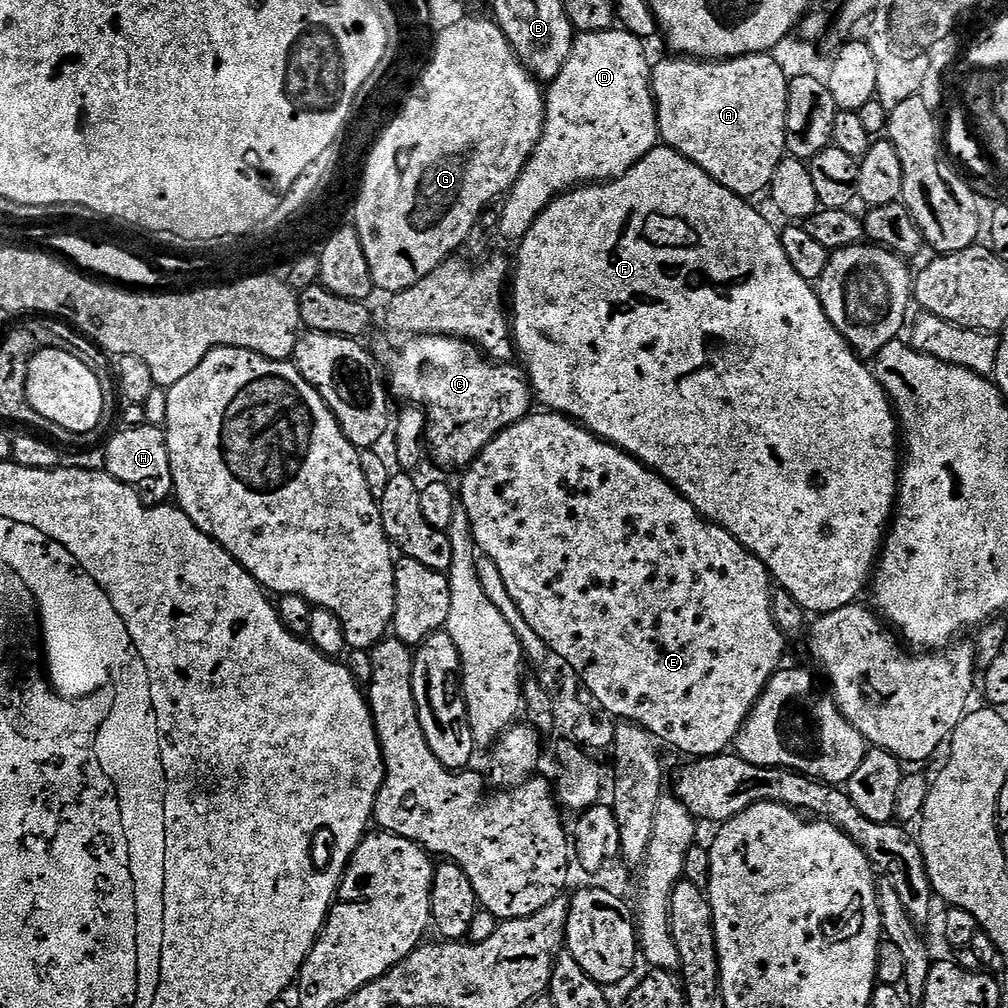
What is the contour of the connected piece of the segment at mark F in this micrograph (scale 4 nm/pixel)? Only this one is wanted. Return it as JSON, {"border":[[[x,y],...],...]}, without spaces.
{"border":[[[657,146],[657,147],[655,147],[655,148],[653,148],[653,149],[652,149],[652,151],[650,151],[650,152],[648,152],[648,153],[647,153],[647,154],[645,154],[645,156],[644,156],[644,157],[643,157],[643,158],[641,158],[641,160],[639,160],[639,162],[637,162],[637,164],[635,164],[635,166],[634,166],[634,167],[632,167],[632,168],[631,168],[631,169],[630,169],[630,171],[628,171],[628,173],[627,173],[627,174],[626,174],[626,175],[625,175],[625,176],[620,176],[620,177],[619,177],[619,178],[617,178],[617,179],[616,179],[616,180],[609,180],[609,181],[607,181],[607,182],[601,182],[601,183],[598,183],[598,184],[589,184],[589,185],[587,185],[587,186],[581,186],[581,187],[578,187],[578,188],[574,188],[574,189],[572,189],[572,191],[571,191],[571,192],[564,192],[564,193],[563,193],[563,195],[561,195],[561,196],[558,196],[558,197],[556,197],[556,199],[555,199],[555,200],[551,200],[551,202],[549,202],[549,203],[548,203],[548,205],[547,205],[547,206],[546,206],[546,210],[544,210],[544,211],[543,211],[543,212],[542,212],[542,214],[541,214],[541,215],[540,215],[540,217],[539,217],[539,218],[537,218],[537,219],[536,219],[536,220],[535,220],[535,221],[534,221],[534,222],[533,222],[533,224],[532,224],[532,225],[531,225],[531,226],[530,226],[530,230],[529,230],[529,231],[528,231],[528,232],[527,232],[527,233],[526,233],[526,235],[524,235],[524,239],[523,239],[523,240],[521,240],[521,241],[519,241],[519,244],[518,244],[518,247],[517,247],[517,248],[520,248],[520,249],[518,249],[518,250],[517,250],[517,252],[516,252],[516,258],[515,258],[515,257],[514,257],[514,271],[513,271],[513,272],[512,272],[512,273],[511,273],[511,276],[510,276],[510,323],[511,323],[511,338],[512,338],[512,340],[513,340],[513,341],[514,341],[514,345],[515,345],[515,355],[516,355],[516,356],[517,356],[517,357],[518,357],[518,360],[521,360],[521,362],[520,362],[520,361],[519,361],[519,363],[520,363],[520,364],[521,364],[521,365],[523,365],[523,367],[524,367],[524,368],[525,368],[525,369],[526,369],[526,375],[527,375],[527,377],[528,377],[528,382],[529,382],[529,385],[530,385],[530,387],[531,387],[531,389],[532,389],[532,391],[533,391],[533,393],[534,393],[534,396],[535,396],[535,399],[536,399],[536,400],[537,400],[537,401],[539,401],[539,403],[540,403],[540,400],[541,400],[541,402],[542,402],[542,403],[544,403],[544,404],[541,404],[541,405],[543,405],[543,407],[544,407],[544,408],[545,408],[545,409],[547,409],[547,411],[549,411],[549,412],[554,412],[554,413],[557,413],[557,414],[559,414],[559,415],[561,415],[561,416],[564,416],[564,417],[567,417],[567,418],[568,418],[568,419],[569,419],[569,420],[572,420],[572,421],[575,421],[575,422],[576,422],[576,423],[577,423],[577,424],[579,424],[579,425],[581,425],[581,426],[583,426],[583,427],[585,427],[585,428],[587,428],[587,429],[588,429],[588,431],[589,431],[589,432],[591,432],[591,433],[592,433],[592,435],[593,435],[593,436],[598,436],[598,437],[600,437],[600,439],[601,439],[601,440],[607,440],[607,441],[608,441],[608,443],[610,443],[610,444],[615,444],[615,445],[616,445],[616,447],[617,447],[617,448],[621,448],[621,449],[622,449],[622,450],[623,450],[623,452],[629,452],[629,454],[630,454],[630,455],[631,455],[631,456],[635,456],[635,457],[636,457],[636,459],[637,459],[637,460],[639,460],[639,461],[640,461],[640,463],[642,463],[642,464],[645,464],[645,466],[647,466],[647,467],[648,467],[648,468],[651,468],[651,469],[652,469],[652,471],[654,471],[654,472],[658,472],[658,473],[660,473],[660,475],[661,475],[661,476],[663,476],[663,477],[664,477],[664,479],[665,479],[665,480],[667,480],[667,481],[668,481],[668,483],[669,483],[669,484],[672,484],[672,485],[674,485],[674,487],[676,487],[676,488],[677,488],[677,490],[679,490],[679,492],[680,492],[680,493],[682,493],[682,494],[683,494],[683,496],[684,496],[684,497],[686,497],[686,499],[688,499],[688,500],[689,500],[689,502],[691,502],[691,503],[692,503],[692,504],[693,504],[693,505],[694,505],[694,507],[695,507],[695,508],[696,508],[696,509],[697,509],[697,510],[698,510],[698,511],[700,511],[700,514],[701,514],[701,516],[703,516],[703,517],[704,517],[704,519],[705,519],[705,520],[711,520],[711,521],[712,521],[712,523],[713,523],[713,524],[718,524],[718,525],[720,525],[720,527],[721,527],[721,528],[724,528],[724,529],[726,529],[726,531],[727,531],[727,532],[729,532],[729,533],[730,533],[730,534],[731,534],[731,535],[732,535],[732,536],[733,536],[733,538],[735,538],[735,540],[737,540],[737,541],[738,541],[738,542],[739,542],[739,544],[741,544],[741,546],[742,546],[742,547],[743,547],[743,548],[744,548],[744,549],[745,549],[745,550],[747,550],[747,551],[748,551],[748,552],[752,552],[752,553],[754,553],[754,554],[755,554],[755,556],[756,556],[756,557],[757,557],[757,558],[758,558],[758,559],[759,559],[759,560],[761,560],[761,561],[762,561],[762,563],[764,563],[764,565],[765,565],[765,566],[766,566],[766,570],[767,570],[767,571],[768,571],[768,575],[769,575],[769,576],[771,576],[771,577],[772,577],[772,579],[773,579],[773,581],[775,581],[775,583],[776,583],[776,584],[777,584],[777,585],[779,585],[779,587],[780,587],[780,588],[781,588],[781,589],[783,589],[783,591],[786,591],[786,592],[788,592],[788,593],[790,593],[790,595],[792,595],[792,600],[793,600],[793,602],[794,602],[794,603],[796,603],[796,604],[797,604],[797,605],[798,605],[798,606],[799,606],[799,607],[800,607],[800,608],[803,608],[803,609],[804,609],[804,611],[805,611],[805,613],[808,613],[808,614],[823,614],[823,613],[825,613],[825,612],[833,612],[833,611],[834,611],[834,610],[842,610],[842,609],[843,609],[843,608],[845,608],[845,607],[846,607],[846,605],[847,605],[847,604],[854,604],[854,603],[857,603],[857,601],[859,601],[859,600],[860,600],[860,599],[861,599],[861,597],[860,597],[860,591],[862,591],[862,590],[863,590],[863,588],[864,588],[864,591],[865,591],[865,589],[867,589],[867,588],[868,588],[868,587],[869,587],[869,584],[870,584],[870,581],[871,581],[871,579],[872,579],[872,573],[873,573],[873,571],[874,571],[874,565],[875,565],[875,564],[876,564],[876,563],[877,563],[877,560],[878,560],[878,557],[879,557],[879,555],[880,555],[880,550],[881,550],[881,548],[883,548],[883,546],[884,546],[884,538],[885,538],[885,535],[886,535],[886,533],[887,533],[887,531],[888,531],[888,529],[889,529],[889,527],[890,527],[890,525],[891,525],[891,522],[892,522],[892,517],[893,517],[893,515],[894,515],[894,509],[895,509],[895,506],[896,506],[896,489],[897,489],[897,487],[898,487],[898,485],[899,485],[899,482],[900,482],[900,469],[901,469],[901,467],[902,467],[902,452],[901,452],[901,449],[900,449],[900,448],[899,448],[899,447],[898,447],[898,421],[897,421],[897,418],[896,418],[896,413],[895,413],[895,411],[894,411],[894,409],[893,409],[893,407],[892,407],[892,403],[891,403],[891,401],[890,401],[890,400],[889,400],[889,399],[888,399],[888,395],[886,395],[886,394],[885,394],[885,393],[884,393],[884,387],[882,387],[882,386],[881,386],[881,385],[880,385],[880,384],[879,384],[879,382],[878,382],[878,381],[876,381],[876,374],[875,374],[875,371],[873,371],[873,369],[872,369],[872,368],[871,368],[871,367],[869,367],[869,365],[868,365],[868,368],[867,368],[867,366],[866,366],[866,365],[864,365],[864,364],[867,364],[867,363],[865,363],[865,361],[864,361],[864,360],[863,360],[863,359],[861,359],[861,357],[859,357],[859,356],[857,356],[857,355],[856,355],[856,353],[855,353],[855,352],[853,352],[853,350],[852,350],[852,347],[850,347],[850,346],[849,346],[849,345],[848,345],[848,343],[847,343],[847,342],[846,342],[846,338],[842,338],[842,334],[838,334],[838,330],[837,330],[837,329],[836,329],[836,327],[835,327],[835,326],[834,326],[834,322],[830,322],[830,318],[826,318],[826,310],[825,310],[825,309],[824,309],[824,307],[823,307],[823,306],[821,306],[821,304],[820,304],[820,298],[819,298],[819,295],[818,295],[818,292],[817,292],[817,289],[816,289],[816,288],[815,288],[815,287],[813,287],[813,285],[812,285],[812,284],[811,284],[811,283],[809,283],[809,281],[807,281],[807,280],[804,280],[804,279],[803,279],[803,278],[802,278],[802,274],[798,274],[798,270],[794,270],[794,266],[790,266],[790,258],[786,258],[786,250],[782,250],[782,242],[781,242],[781,241],[780,241],[780,232],[779,232],[779,231],[778,231],[778,228],[775,228],[775,226],[774,226],[774,225],[772,225],[772,224],[771,224],[771,222],[770,222],[770,221],[768,221],[768,220],[767,220],[767,218],[766,218],[766,217],[764,217],[764,216],[763,216],[763,214],[762,214],[762,213],[760,213],[760,212],[759,212],[759,210],[758,210],[758,209],[756,209],[756,208],[751,208],[751,206],[750,206],[750,205],[748,205],[748,204],[751,204],[751,203],[749,203],[749,201],[748,201],[748,200],[747,200],[747,199],[745,199],[745,197],[742,197],[742,196],[739,196],[739,195],[738,195],[738,194],[734,194],[734,193],[733,193],[733,192],[731,192],[731,191],[730,191],[730,190],[726,190],[726,186],[722,186],[722,185],[721,185],[721,184],[719,184],[719,183],[718,183],[718,182],[714,182],[714,178],[710,178],[710,174],[706,174],[706,173],[705,173],[705,172],[703,172],[703,170],[701,170],[701,169],[700,169],[700,167],[698,167],[698,165],[697,165],[697,164],[695,164],[695,163],[694,163],[694,162],[690,162],[690,161],[689,161],[689,160],[687,160],[687,159],[686,159],[686,158],[685,158],[685,157],[684,157],[684,156],[683,156],[683,155],[682,155],[682,154],[678,154],[678,153],[677,153],[677,152],[676,152],[676,151],[674,151],[674,150],[673,150],[673,149],[672,149],[672,148],[670,148],[670,147],[667,147],[667,146]]]}

